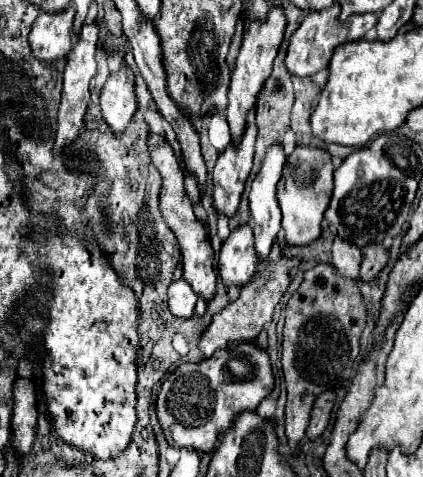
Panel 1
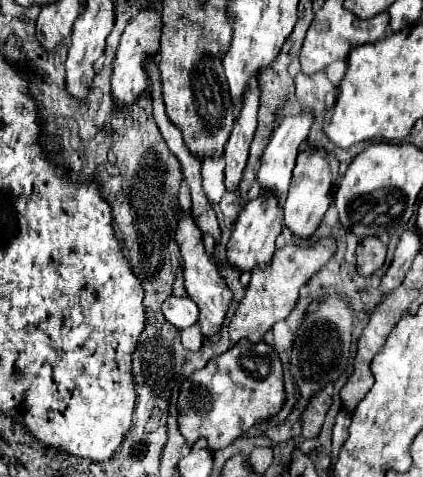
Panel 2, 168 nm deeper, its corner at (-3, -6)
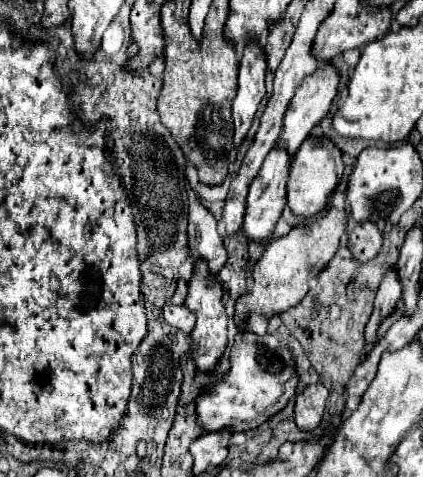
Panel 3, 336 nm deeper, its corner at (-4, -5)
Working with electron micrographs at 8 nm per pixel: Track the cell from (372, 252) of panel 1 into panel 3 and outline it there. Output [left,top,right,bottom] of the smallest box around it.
[348,223,382,263]

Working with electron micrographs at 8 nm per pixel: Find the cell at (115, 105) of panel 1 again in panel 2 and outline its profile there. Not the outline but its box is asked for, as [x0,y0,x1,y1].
[111,4,161,106]

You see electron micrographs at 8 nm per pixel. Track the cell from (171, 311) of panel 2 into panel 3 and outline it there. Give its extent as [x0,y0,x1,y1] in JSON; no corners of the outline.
[162,303,196,333]

